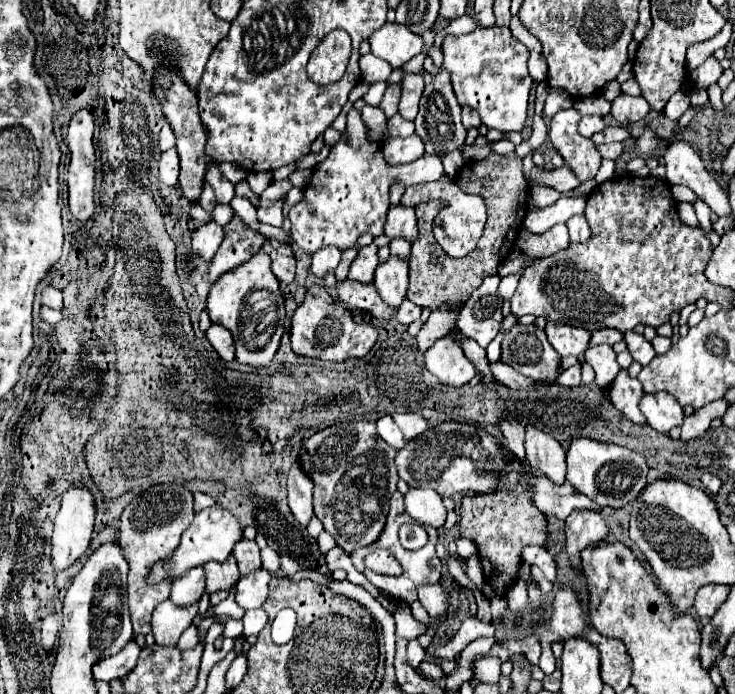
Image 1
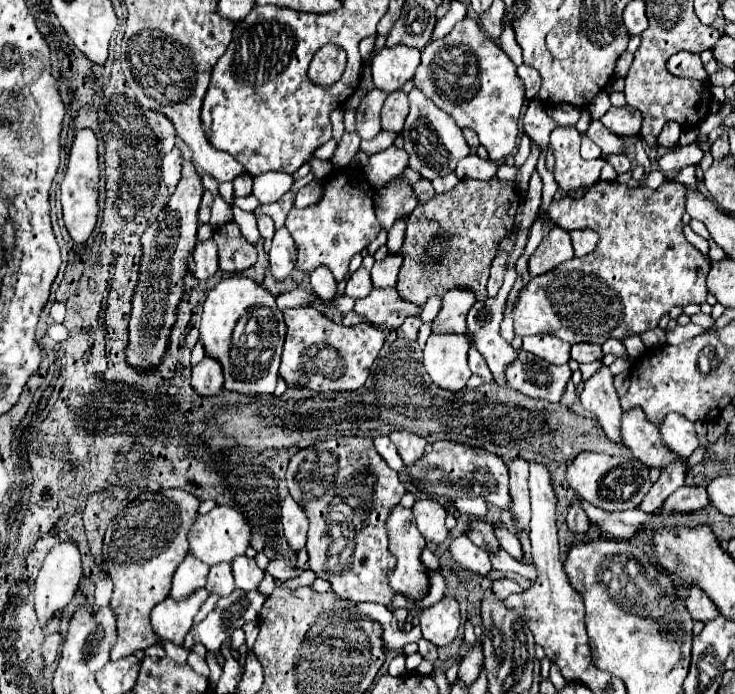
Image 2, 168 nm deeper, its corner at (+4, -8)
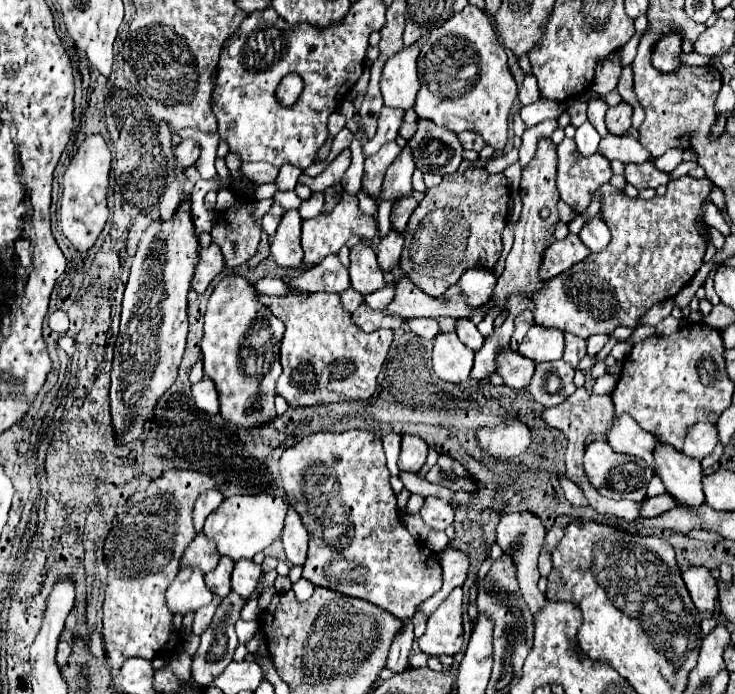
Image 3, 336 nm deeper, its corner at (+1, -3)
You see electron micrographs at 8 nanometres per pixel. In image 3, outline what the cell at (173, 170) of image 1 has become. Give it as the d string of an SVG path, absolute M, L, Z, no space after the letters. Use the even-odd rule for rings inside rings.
M182 139L180 145L174 147L174 161L176 161L176 169L186 169L190 165L196 163L200 151L198 151L198 143L194 139Z

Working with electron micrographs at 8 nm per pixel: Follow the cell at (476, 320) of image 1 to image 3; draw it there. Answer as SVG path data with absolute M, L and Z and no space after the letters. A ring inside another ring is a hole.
M508 347L508 351L504 351L504 355L500 355L500 359L496 359L496 373L504 379L504 383L508 387L514 389L522 389L528 385L532 373L534 373L536 363L532 363L530 359L524 359L524 355L520 355L518 351L512 351Z

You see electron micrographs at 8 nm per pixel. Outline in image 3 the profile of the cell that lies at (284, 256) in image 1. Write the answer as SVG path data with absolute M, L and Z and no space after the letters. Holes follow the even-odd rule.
M288 209L272 237L272 257L280 267L300 267L302 265L302 245L300 245L300 213L298 209Z

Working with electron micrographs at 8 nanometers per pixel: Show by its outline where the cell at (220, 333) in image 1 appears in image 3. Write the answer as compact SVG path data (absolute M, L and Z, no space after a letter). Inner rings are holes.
M202 377L198 383L194 383L192 397L198 409L206 413L218 413L218 395L216 395L216 385L212 383L212 379Z

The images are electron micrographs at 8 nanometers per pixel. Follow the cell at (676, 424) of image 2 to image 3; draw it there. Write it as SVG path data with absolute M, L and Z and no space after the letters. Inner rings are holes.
M696 423L696 427L688 429L688 435L686 435L682 451L688 457L704 459L706 455L712 453L716 441L718 441L716 425L712 425L712 423Z

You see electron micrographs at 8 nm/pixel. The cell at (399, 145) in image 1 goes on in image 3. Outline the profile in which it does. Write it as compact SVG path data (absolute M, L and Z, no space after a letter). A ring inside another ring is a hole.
M394 141L386 143L376 155L368 157L364 163L364 179L362 179L362 189L368 191L372 197L378 199L380 195L380 187L384 181L384 173L388 169L388 165L396 159L396 155L400 155L402 147L398 147Z

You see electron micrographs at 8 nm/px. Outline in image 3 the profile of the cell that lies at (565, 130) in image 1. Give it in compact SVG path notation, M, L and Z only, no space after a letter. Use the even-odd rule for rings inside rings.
M564 139L558 147L558 191L564 203L586 213L592 191L610 181L612 169L604 155L584 157L576 151L574 139Z

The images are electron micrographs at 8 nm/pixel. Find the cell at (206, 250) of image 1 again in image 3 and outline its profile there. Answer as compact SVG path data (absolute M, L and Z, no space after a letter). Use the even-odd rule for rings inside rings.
M210 245L208 249L200 249L200 263L196 267L194 279L192 279L192 289L196 293L204 293L210 281L224 269L224 257L218 245Z

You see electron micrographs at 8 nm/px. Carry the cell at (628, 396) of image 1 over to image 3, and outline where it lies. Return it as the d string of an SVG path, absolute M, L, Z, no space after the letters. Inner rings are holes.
M656 439L654 467L656 475L664 481L666 491L678 501L678 505L694 507L704 503L702 465L698 459L692 459L682 451L676 451L676 447L668 447L668 443Z

